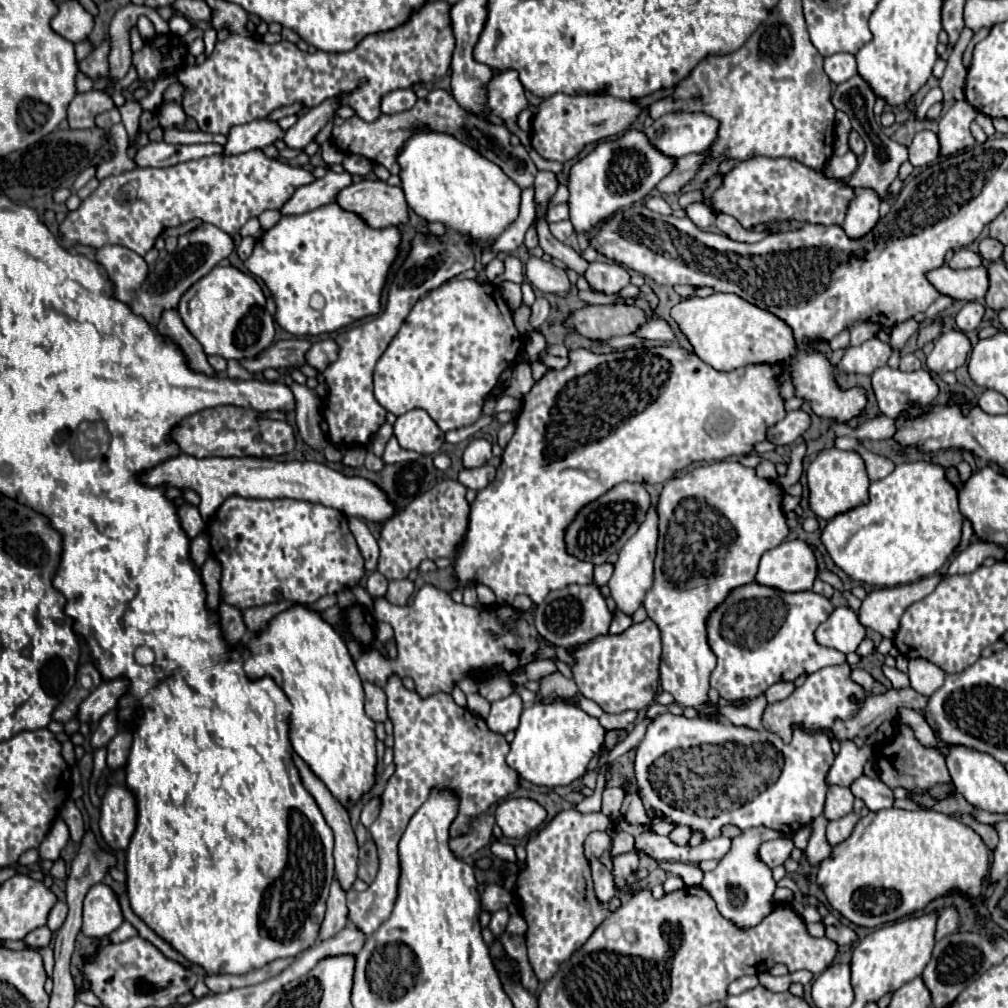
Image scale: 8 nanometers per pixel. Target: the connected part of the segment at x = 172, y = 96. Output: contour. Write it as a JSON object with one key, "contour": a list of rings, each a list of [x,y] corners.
{"contour":[[[172,83],[166,91],[164,91],[164,101],[174,101],[174,103],[182,103],[184,97],[184,85],[182,83]]]}

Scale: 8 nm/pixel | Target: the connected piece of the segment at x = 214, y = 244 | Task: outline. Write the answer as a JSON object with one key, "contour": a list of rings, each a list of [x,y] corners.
{"contour":[[[202,223],[200,227],[192,229],[190,233],[182,235],[178,239],[178,251],[176,255],[166,255],[164,259],[160,259],[148,273],[148,277],[144,279],[144,283],[140,285],[140,291],[136,291],[136,299],[132,299],[132,303],[128,305],[132,309],[132,313],[144,317],[150,325],[156,325],[160,321],[160,315],[166,309],[176,309],[180,297],[204,275],[208,275],[212,271],[212,267],[216,267],[222,259],[226,259],[230,253],[234,251],[234,239],[220,231],[216,225],[210,223]]]}

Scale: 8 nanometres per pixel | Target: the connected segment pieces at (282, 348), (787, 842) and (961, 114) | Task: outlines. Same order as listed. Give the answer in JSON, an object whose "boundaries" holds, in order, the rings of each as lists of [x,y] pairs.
{"boundaries":[[[[292,338],[288,341],[276,341],[272,347],[264,349],[260,355],[252,359],[242,359],[240,365],[248,369],[250,373],[264,371],[268,367],[272,369],[288,369],[288,367],[298,367],[304,365],[304,355],[310,349],[310,341],[303,338]]],[[[778,837],[774,841],[768,841],[760,847],[760,859],[772,869],[772,867],[778,867],[782,865],[788,857],[790,857],[790,851],[794,849],[794,843],[792,839],[786,839],[786,837]]],[[[968,103],[952,105],[940,119],[940,155],[954,155],[958,151],[974,147],[970,123],[976,119],[976,109]]]]}

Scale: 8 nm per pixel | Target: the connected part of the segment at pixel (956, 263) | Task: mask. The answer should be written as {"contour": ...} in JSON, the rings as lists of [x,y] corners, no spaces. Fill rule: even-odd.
{"contour":[[[970,249],[956,251],[956,255],[948,261],[948,267],[952,269],[968,269],[968,267],[978,267],[978,265],[982,265],[982,259]]]}

